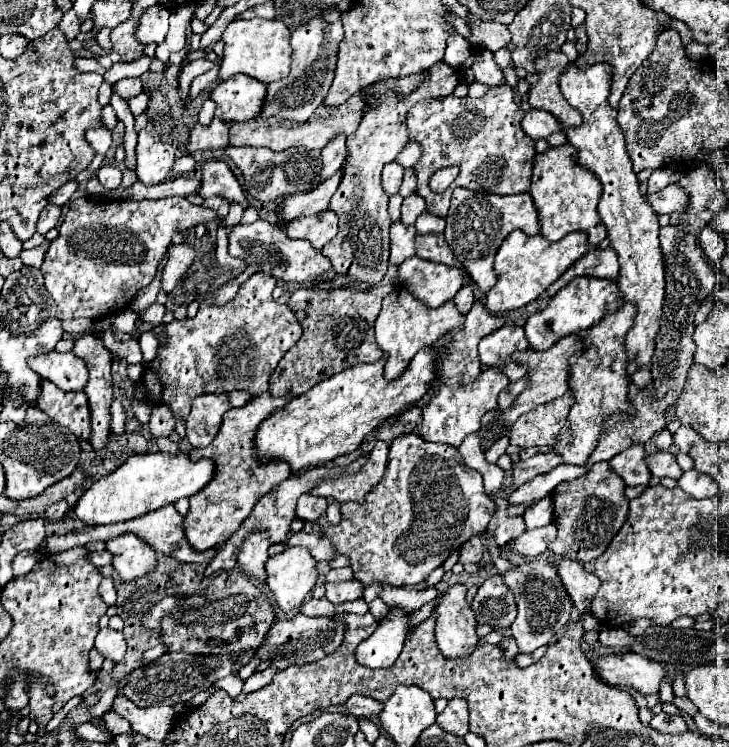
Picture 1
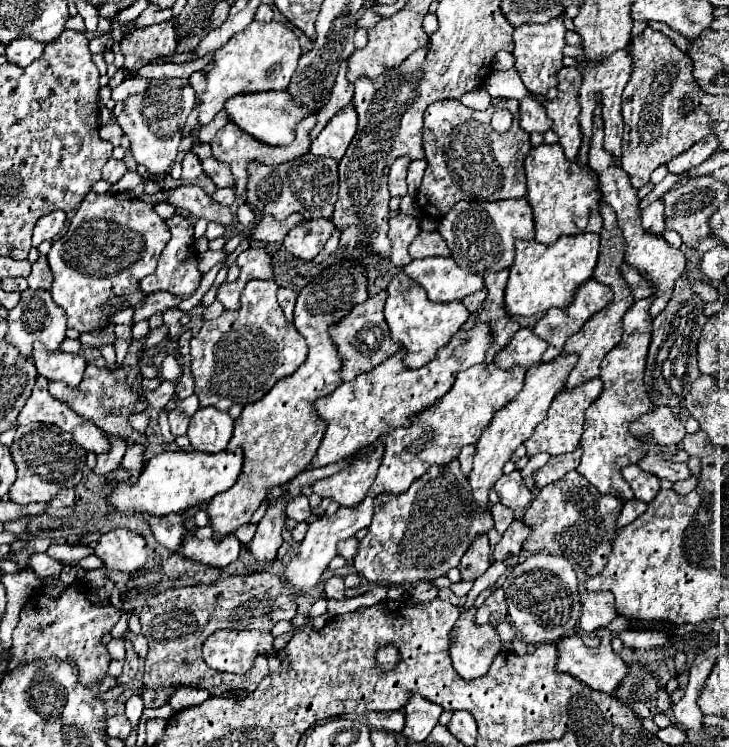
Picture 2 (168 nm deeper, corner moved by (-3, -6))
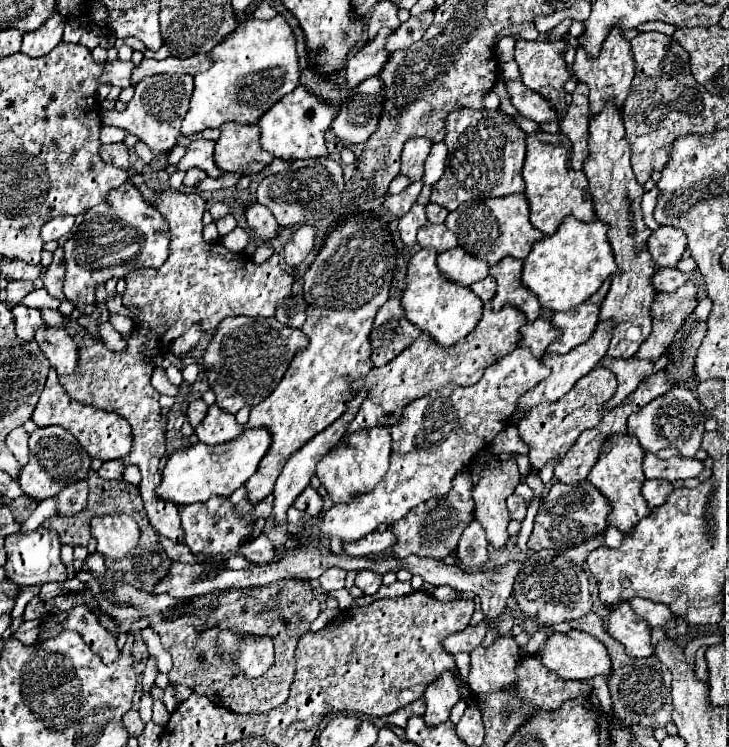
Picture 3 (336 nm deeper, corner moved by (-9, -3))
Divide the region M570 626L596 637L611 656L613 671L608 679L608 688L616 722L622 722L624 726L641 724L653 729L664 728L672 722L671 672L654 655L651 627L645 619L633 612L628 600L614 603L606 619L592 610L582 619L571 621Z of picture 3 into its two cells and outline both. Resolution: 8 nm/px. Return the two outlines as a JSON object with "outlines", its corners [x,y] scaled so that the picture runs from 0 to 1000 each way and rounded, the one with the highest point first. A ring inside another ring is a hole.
{"outlines":[[[[861,803],[842,807],[830,833],[835,851],[853,861],[866,881],[890,881],[897,877],[894,842],[885,829],[868,819]]],[[[813,817],[798,829],[783,831],[782,838],[785,842],[804,845],[818,853],[830,863],[838,878],[841,898],[838,908],[834,909],[834,921],[841,937],[845,967],[853,967],[856,972],[879,969],[896,976],[911,975],[922,967],[922,905],[918,894],[905,888],[904,881],[900,881],[898,877],[892,877],[890,881],[866,881],[864,877],[860,877],[855,862],[833,847],[830,829],[826,829]]]]}

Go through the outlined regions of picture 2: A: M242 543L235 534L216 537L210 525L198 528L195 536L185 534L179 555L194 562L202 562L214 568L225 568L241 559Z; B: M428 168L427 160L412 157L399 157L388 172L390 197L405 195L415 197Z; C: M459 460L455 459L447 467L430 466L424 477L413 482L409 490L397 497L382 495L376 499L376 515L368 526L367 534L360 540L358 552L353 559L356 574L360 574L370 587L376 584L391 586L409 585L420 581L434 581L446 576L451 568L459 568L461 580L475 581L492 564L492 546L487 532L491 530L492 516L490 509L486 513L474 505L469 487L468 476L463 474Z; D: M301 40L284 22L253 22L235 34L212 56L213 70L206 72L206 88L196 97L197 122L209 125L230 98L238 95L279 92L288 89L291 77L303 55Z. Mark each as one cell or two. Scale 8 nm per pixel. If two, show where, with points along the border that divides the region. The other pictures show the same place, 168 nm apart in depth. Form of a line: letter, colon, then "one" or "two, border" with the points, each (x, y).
A: one
B: two, border (413, 158), (408, 165), (405, 176), (408, 194)
C: two, border (485, 533), (480, 533), (469, 544), (461, 555), (458, 566)
D: one

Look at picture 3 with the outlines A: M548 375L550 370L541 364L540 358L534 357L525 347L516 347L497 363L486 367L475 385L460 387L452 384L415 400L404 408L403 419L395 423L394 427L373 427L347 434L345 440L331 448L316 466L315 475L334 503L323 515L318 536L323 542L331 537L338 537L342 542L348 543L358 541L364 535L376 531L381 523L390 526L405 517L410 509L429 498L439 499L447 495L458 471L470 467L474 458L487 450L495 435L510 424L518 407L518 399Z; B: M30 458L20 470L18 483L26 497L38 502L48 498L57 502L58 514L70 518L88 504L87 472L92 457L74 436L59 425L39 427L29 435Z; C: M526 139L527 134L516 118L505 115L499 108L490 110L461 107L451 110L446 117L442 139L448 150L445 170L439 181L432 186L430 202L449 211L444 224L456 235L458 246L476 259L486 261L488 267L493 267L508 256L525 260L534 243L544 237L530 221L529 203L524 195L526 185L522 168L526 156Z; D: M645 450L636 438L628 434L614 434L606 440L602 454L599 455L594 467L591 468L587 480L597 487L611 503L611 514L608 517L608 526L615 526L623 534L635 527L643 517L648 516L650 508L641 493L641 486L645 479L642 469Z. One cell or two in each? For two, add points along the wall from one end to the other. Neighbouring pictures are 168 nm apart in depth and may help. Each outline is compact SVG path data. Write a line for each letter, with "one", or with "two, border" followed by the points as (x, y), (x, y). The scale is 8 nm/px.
A: two, border (390, 428), (389, 463), (382, 479), (372, 489), (357, 494), (348, 502), (333, 504)
B: two, border (85, 480), (81, 479), (64, 486), (52, 498)
C: two, border (523, 193), (517, 192), (505, 196), (463, 201), (449, 212)
D: one

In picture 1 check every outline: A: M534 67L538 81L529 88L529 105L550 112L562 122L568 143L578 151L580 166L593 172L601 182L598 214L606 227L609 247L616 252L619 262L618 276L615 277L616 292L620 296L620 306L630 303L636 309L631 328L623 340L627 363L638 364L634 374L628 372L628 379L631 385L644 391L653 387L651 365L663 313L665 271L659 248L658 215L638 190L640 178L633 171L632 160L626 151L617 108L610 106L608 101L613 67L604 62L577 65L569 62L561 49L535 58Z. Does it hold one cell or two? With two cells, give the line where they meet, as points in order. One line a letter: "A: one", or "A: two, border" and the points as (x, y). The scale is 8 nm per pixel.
A: two, border (569, 62), (558, 74), (559, 90), (581, 115), (581, 119), (577, 125), (565, 128)

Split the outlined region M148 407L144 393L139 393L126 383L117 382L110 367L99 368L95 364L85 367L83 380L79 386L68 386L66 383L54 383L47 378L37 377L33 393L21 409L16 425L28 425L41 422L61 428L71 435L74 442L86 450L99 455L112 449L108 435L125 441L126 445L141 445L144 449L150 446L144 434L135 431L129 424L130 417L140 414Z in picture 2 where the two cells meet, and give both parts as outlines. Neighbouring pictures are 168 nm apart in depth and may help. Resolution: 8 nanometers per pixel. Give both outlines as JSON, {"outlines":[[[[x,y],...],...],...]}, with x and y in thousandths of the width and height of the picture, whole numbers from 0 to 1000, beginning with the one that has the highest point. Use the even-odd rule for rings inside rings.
{"outlines":[[[[121,487],[117,491],[114,509],[111,509],[108,517],[97,518],[91,513],[66,510],[66,521],[69,521],[73,533],[88,538],[92,545],[103,550],[108,557],[129,565],[147,582],[167,588],[173,596],[193,596],[198,597],[198,601],[206,597],[199,580],[193,581],[185,577],[177,568],[181,556],[192,554],[203,545],[198,526],[192,527],[185,519],[173,513],[160,511],[160,506],[151,491],[136,493],[130,487]]],[[[51,505],[45,526],[36,538],[36,542],[29,548],[29,553],[23,560],[22,569],[38,569],[40,566],[56,565],[59,568],[69,568],[75,572],[84,573],[86,578],[92,578],[97,582],[102,592],[118,602],[118,605],[126,605],[128,608],[136,609],[143,608],[144,604],[154,601],[154,590],[150,589],[147,580],[140,573],[132,570],[129,565],[108,557],[103,550],[92,545],[88,538],[82,538],[73,533],[73,529],[66,521],[64,506]]]]}

